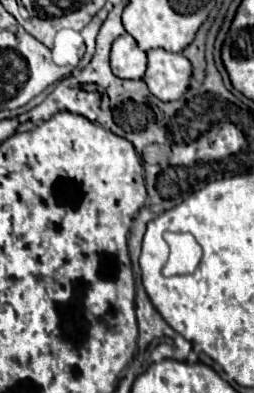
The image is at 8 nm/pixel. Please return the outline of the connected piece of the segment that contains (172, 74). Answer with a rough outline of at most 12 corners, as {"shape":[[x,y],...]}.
{"shape":[[157,48],[147,52],[143,82],[171,102],[187,90],[191,62]]}

